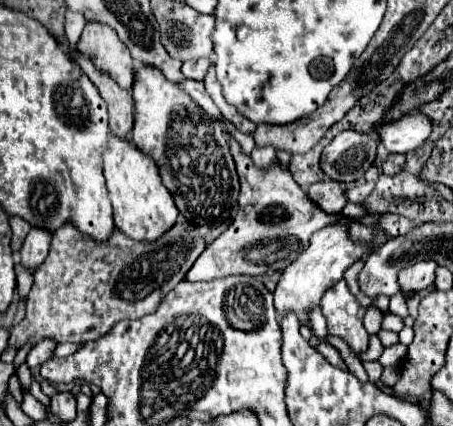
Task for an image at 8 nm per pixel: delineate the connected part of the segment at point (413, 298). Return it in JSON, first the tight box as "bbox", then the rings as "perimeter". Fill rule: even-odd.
{"bbox":[408,285,436,317],"perimeter":[[[430,285],[430,287],[426,287],[426,289],[420,289],[420,291],[414,291],[414,293],[410,293],[408,295],[408,311],[410,311],[410,315],[412,317],[416,317],[416,311],[418,311],[418,303],[420,303],[420,299],[424,297],[424,295],[428,295],[432,289],[436,289],[434,285]]]}

